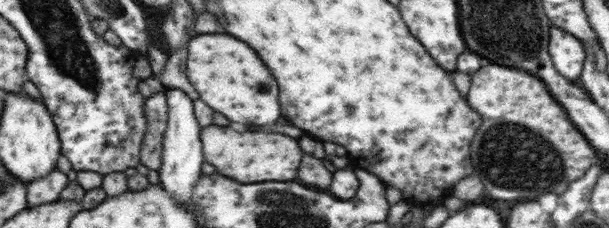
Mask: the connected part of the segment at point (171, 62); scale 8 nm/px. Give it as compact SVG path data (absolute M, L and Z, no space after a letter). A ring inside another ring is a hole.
M185 45L177 47L175 53L171 53L169 59L166 58L165 67L163 67L163 71L161 71L161 75L157 79L163 87L179 89L183 93L187 93L187 97L191 101L195 101L197 99L197 91L189 85L189 81L185 77L185 55L187 55Z

